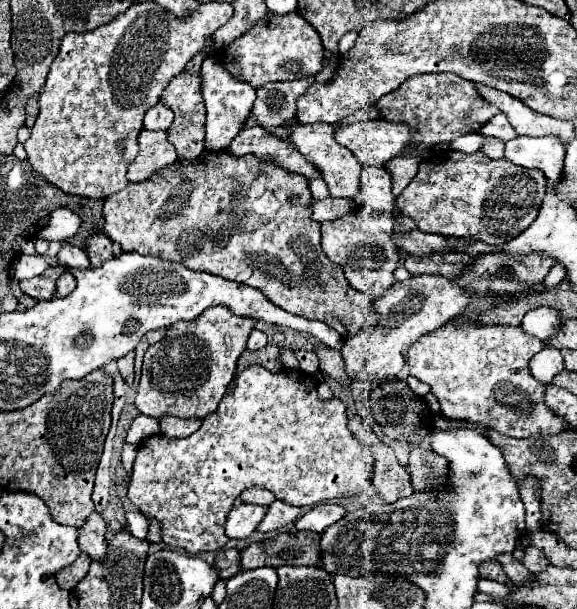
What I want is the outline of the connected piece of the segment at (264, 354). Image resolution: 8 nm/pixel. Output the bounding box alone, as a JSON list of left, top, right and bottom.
[238,344,282,372]

